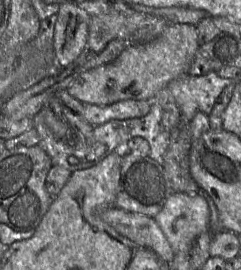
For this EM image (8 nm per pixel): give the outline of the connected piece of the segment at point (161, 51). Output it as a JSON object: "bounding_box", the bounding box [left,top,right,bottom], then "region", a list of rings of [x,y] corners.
{"bounding_box":[66,23,199,106],"region":[[[171,23],[156,39],[147,43],[129,46],[112,62],[83,72],[66,90],[72,97],[83,104],[103,106],[122,100],[153,100],[157,92],[166,87],[172,80],[188,74],[188,70],[198,48],[199,44],[195,25]]]}

